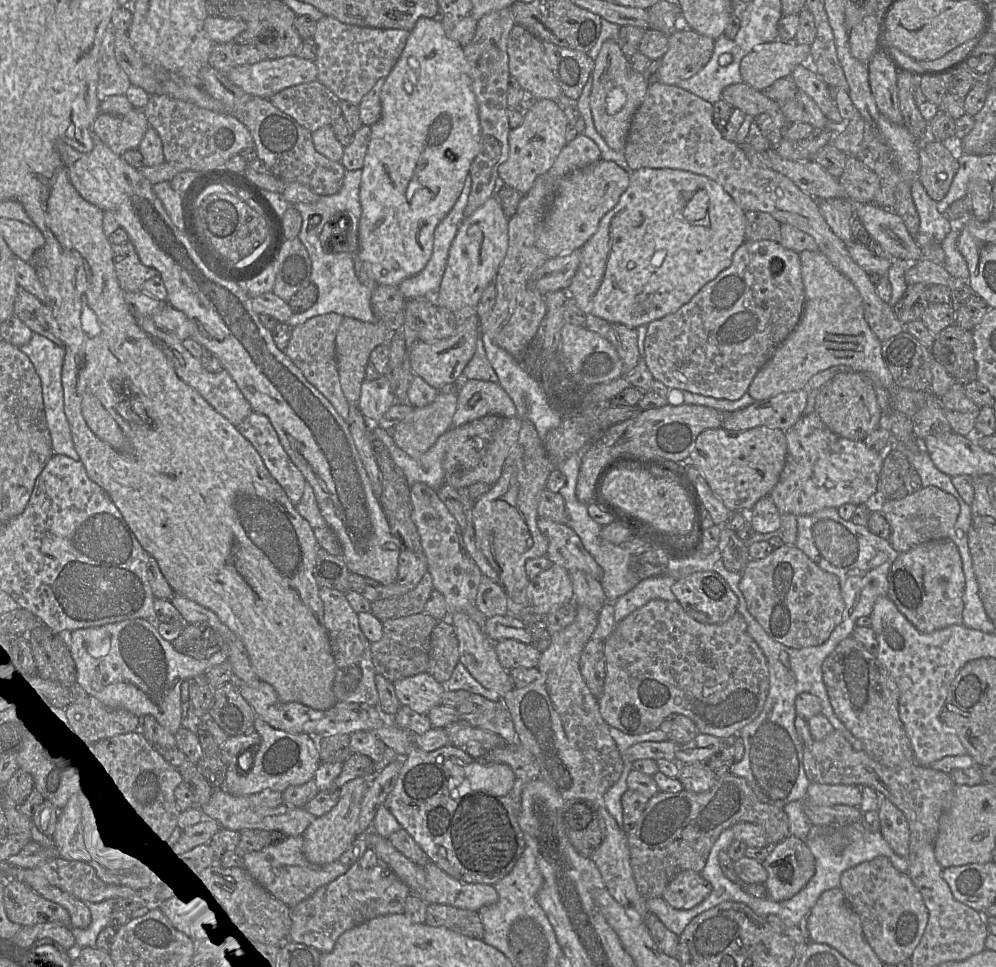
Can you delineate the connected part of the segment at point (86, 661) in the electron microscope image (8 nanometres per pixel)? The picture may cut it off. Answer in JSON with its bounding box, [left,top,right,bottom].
[59,619,228,734]

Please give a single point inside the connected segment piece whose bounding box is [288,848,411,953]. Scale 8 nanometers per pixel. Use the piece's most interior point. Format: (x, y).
(369, 889)

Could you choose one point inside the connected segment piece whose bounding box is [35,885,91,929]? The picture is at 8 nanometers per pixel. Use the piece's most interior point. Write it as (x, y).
(80, 916)

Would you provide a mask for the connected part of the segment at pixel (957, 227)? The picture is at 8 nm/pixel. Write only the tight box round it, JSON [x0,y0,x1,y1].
[941,219,969,280]

